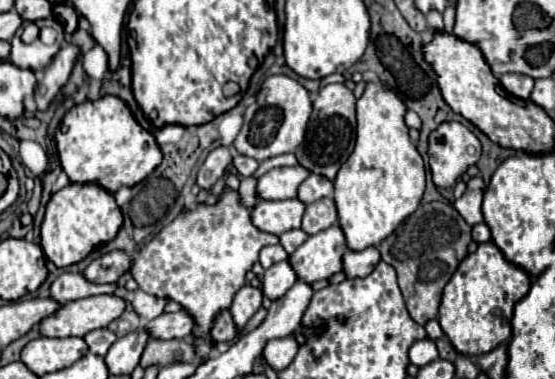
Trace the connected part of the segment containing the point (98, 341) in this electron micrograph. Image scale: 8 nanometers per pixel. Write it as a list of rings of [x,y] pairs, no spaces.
[[[107,328],[93,330],[93,332],[89,332],[89,334],[85,336],[85,342],[87,342],[87,346],[89,346],[89,352],[95,354],[95,356],[105,356],[107,350],[109,350],[109,346],[111,346],[115,340],[117,340],[117,336],[115,336],[111,330],[107,330]]]

